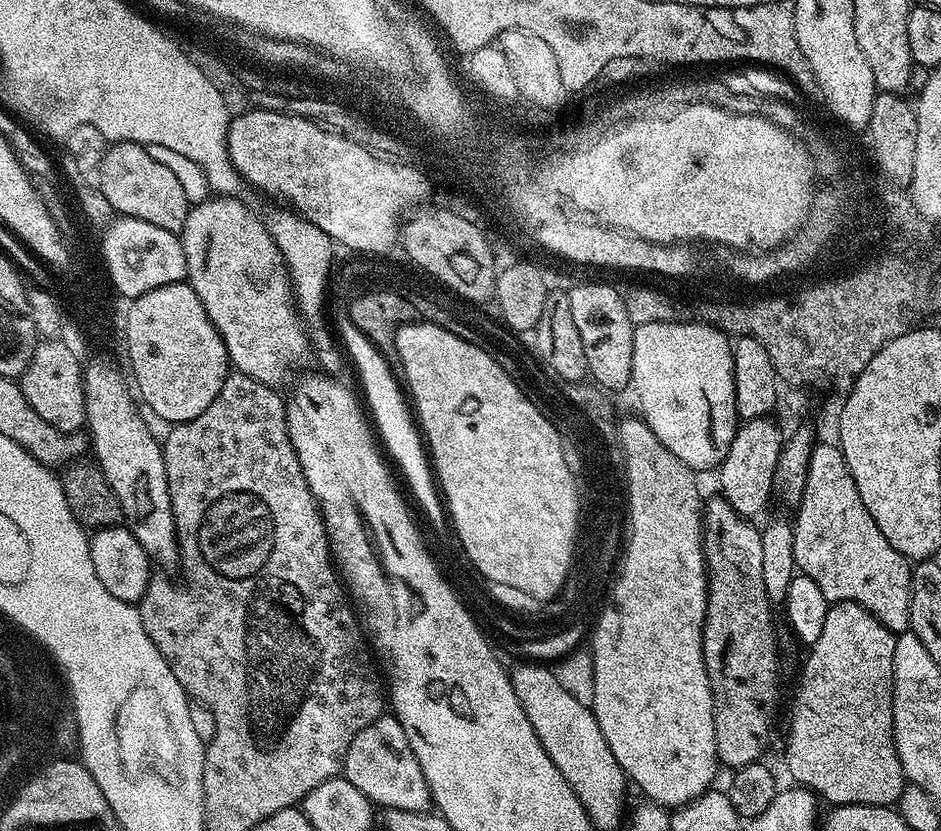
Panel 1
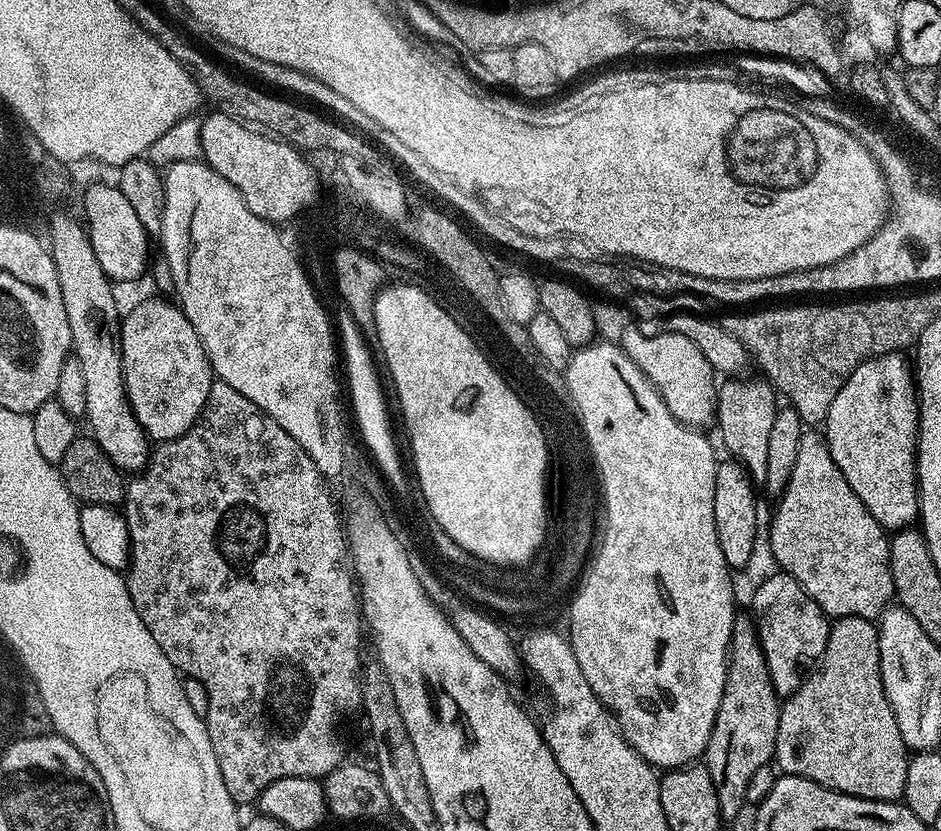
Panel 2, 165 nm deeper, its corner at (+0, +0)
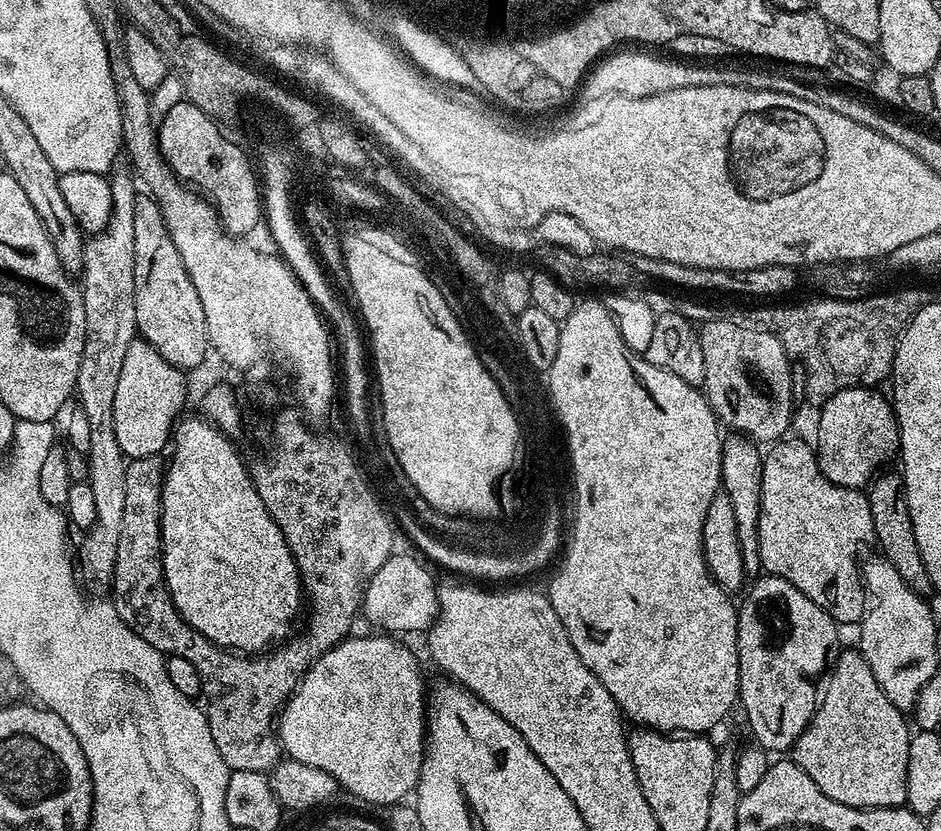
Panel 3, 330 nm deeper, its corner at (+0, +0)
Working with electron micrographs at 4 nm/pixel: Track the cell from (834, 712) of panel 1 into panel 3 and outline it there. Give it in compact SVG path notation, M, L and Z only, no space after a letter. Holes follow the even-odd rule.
M859 650L844 652L835 657L831 665L832 677L828 680L828 689L823 689L819 697L816 712L808 723L807 730L796 739L796 745L790 749L791 759L830 798L839 804L851 808L898 808L907 805L906 766L910 758L912 736L908 732L905 713L897 710L894 702L886 698L882 686L870 670L870 662Z

